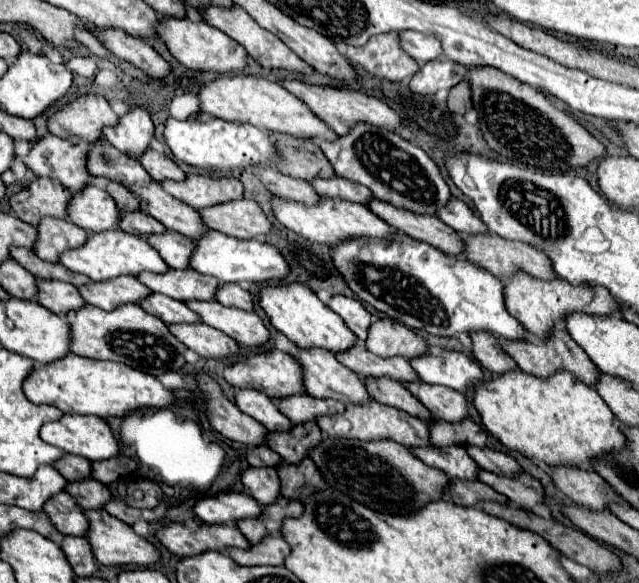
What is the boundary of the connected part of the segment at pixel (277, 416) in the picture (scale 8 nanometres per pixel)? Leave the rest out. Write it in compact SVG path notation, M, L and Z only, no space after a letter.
M239 390L235 394L235 404L241 412L249 414L251 418L255 418L259 424L263 424L271 432L291 428L291 422L287 420L287 416L283 416L279 412L279 408L275 406L275 402L271 398L267 398L263 392Z

